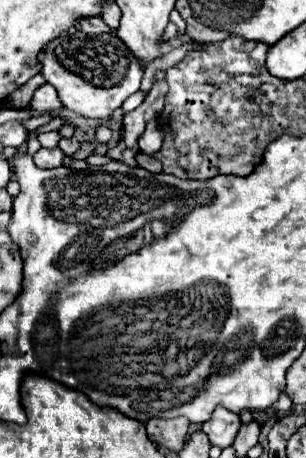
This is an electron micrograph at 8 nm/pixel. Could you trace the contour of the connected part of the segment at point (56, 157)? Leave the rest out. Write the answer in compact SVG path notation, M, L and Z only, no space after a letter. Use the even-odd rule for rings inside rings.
M41 148L33 160L39 168L57 168L57 166L63 166L63 152L59 152L59 148Z

